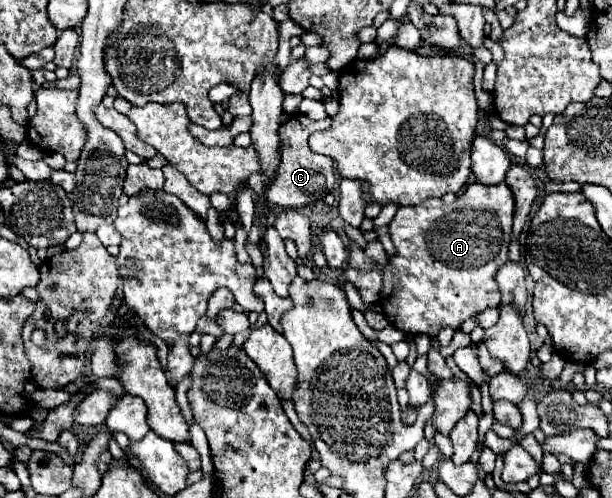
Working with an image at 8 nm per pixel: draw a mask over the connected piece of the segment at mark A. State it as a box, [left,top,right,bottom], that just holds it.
[381,183,513,339]

